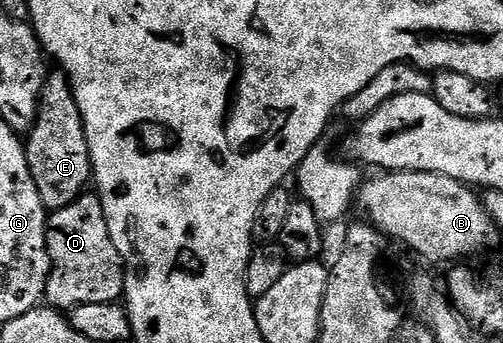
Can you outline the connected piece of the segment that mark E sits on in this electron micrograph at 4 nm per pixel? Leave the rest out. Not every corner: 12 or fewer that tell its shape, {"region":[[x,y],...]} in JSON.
{"region":[[48,73],[25,145],[48,212],[92,185],[66,74]]}

